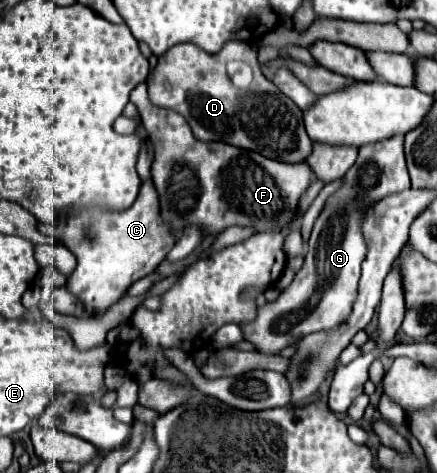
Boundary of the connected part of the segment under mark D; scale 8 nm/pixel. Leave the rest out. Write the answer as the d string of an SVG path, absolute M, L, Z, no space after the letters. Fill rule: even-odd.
M230 41L216 55L210 55L192 43L180 43L170 49L170 55L159 57L156 67L149 72L146 80L148 99L152 105L180 113L200 141L220 141L262 153L264 157L276 161L304 163L312 153L312 141L304 129L302 111L296 107L296 103L292 103L292 99L288 99L272 81L262 75L256 55L256 43L248 45L242 41ZM232 59L250 63L254 71L254 79L250 83L250 113L238 115L238 111L242 109L242 99L248 95L248 91L234 87L228 79L226 63Z

